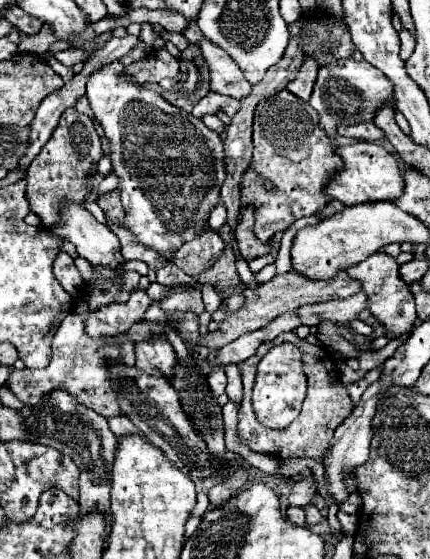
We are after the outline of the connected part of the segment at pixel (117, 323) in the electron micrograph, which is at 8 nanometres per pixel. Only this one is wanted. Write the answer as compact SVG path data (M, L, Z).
M137 289L131 293L127 303L113 303L100 307L92 315L91 319L87 319L85 330L88 335L99 337L99 335L117 335L117 333L125 333L131 329L133 323L137 323L145 309L153 303L153 299L147 295L147 291Z

